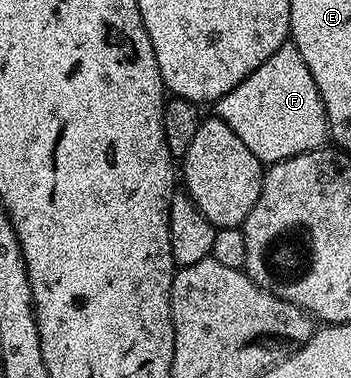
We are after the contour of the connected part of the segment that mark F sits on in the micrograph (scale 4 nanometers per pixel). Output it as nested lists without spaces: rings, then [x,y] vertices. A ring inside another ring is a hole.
[[[291,43],[278,47],[278,51],[274,51],[262,67],[246,75],[234,91],[226,91],[226,95],[215,102],[214,113],[262,163],[323,149],[330,137],[322,95],[318,95],[314,75],[310,75],[298,47]]]

